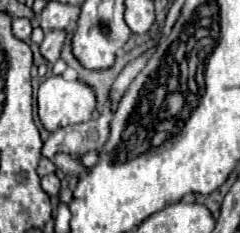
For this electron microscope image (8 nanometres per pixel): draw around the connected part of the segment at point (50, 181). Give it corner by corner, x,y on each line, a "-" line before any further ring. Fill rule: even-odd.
49,174
49,176
43,176
41,178
41,188
49,194
49,196
55,196
59,194
59,178
55,174

